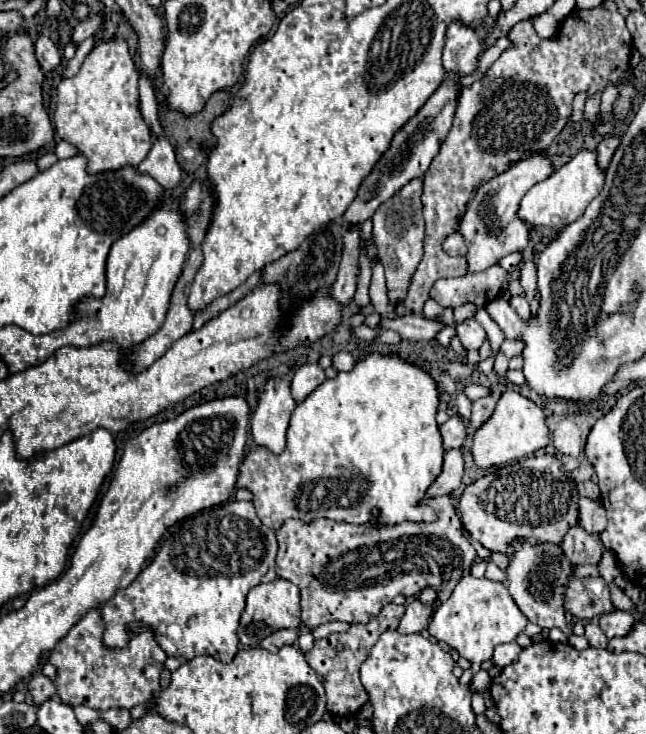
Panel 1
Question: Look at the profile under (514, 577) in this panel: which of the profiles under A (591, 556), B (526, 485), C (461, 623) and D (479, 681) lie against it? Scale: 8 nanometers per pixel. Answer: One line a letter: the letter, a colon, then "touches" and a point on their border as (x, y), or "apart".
A: touches (566, 556)
B: touches (532, 543)
C: touches (515, 602)
D: apart

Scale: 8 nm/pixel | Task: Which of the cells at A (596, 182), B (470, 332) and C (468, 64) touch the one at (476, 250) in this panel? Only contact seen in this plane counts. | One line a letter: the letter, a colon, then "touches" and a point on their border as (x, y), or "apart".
A: touches (525, 195)
B: apart
C: apart

